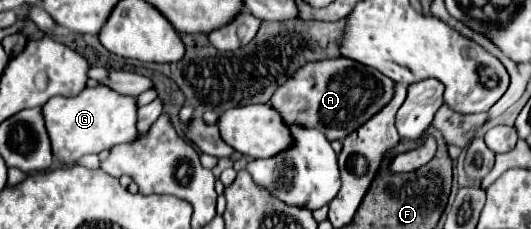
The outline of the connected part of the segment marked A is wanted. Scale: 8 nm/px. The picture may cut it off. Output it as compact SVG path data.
M339 57L303 65L275 91L271 107L283 115L287 125L319 129L331 141L343 141L349 133L357 131L363 123L377 115L393 99L393 93L393 79L385 77L377 69L367 69L353 59Z

